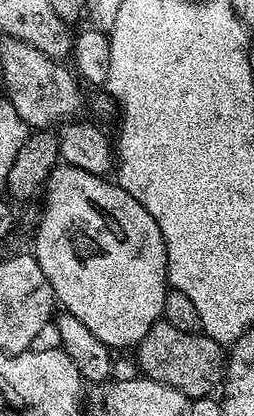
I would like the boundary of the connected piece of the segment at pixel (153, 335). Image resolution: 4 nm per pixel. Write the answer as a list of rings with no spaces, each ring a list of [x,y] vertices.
[[[161,319],[155,321],[146,335],[135,346],[139,372],[158,383],[166,383],[182,391],[189,399],[209,396],[212,388],[221,384],[226,364],[225,350],[214,339],[204,336],[203,332],[187,333]]]

